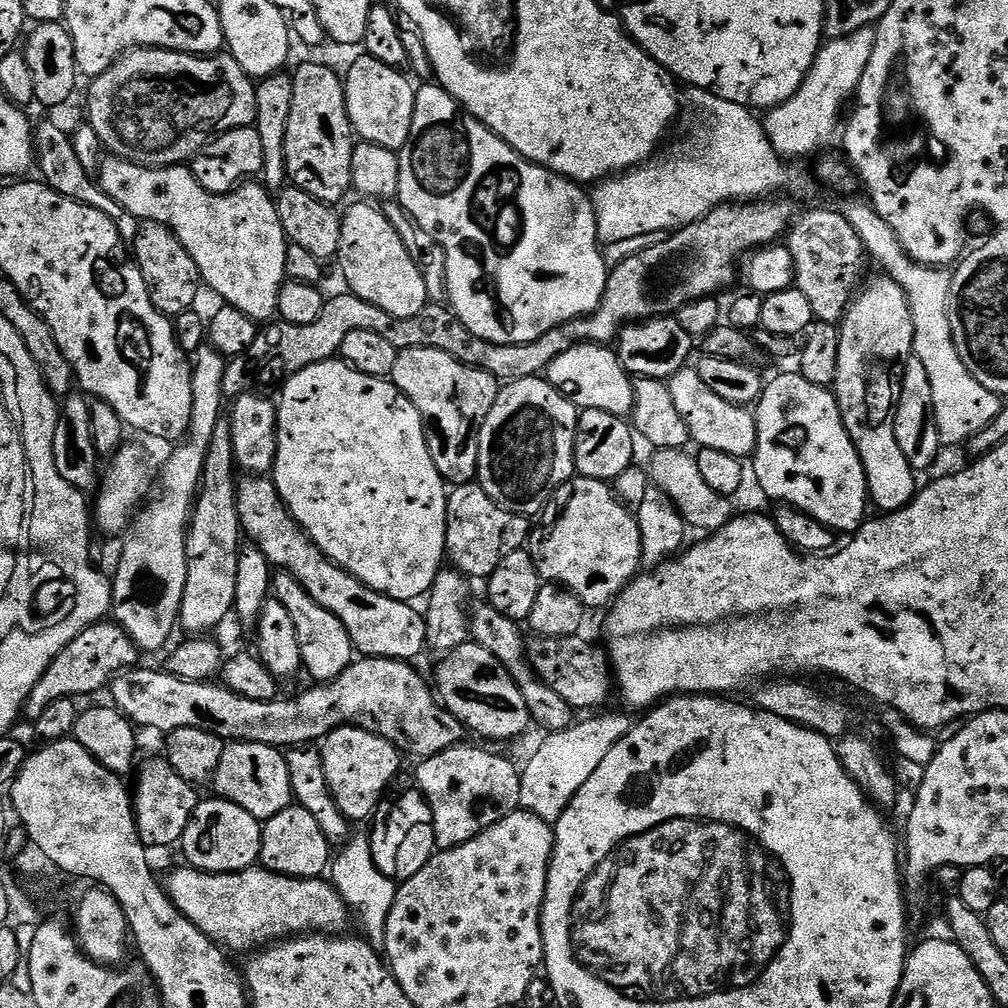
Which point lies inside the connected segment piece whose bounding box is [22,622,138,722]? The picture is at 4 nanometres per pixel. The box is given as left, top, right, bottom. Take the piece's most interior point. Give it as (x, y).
(103, 651)

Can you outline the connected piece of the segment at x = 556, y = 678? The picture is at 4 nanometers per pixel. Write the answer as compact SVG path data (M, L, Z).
M533 635L526 644L526 655L528 664L535 670L537 676L542 682L546 682L546 686L550 686L562 698L566 698L566 702L573 710L580 708L592 708L588 710L600 710L604 703L608 700L608 691L613 691L614 676L610 671L610 660L603 651L600 652L596 648L591 648L586 641L583 640L583 635L575 636L537 636Z

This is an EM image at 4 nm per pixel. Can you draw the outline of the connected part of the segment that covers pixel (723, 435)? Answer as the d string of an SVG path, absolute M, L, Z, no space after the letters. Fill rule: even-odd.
M686 366L678 370L672 379L667 381L670 398L674 398L674 406L678 414L682 414L682 422L686 422L688 435L697 440L700 448L723 450L731 456L748 458L756 450L756 417L747 407L726 402L726 398L718 398L714 390L702 382L699 371L695 367Z

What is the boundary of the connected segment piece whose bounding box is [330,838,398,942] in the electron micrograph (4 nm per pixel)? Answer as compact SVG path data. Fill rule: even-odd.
M349 839L348 843L335 853L330 864L330 882L338 890L338 894L348 904L349 913L360 919L360 924L369 932L367 935L373 941L380 942L384 938L384 927L390 918L390 910L394 910L394 898L398 884L382 874L382 870L375 865L374 854L367 839Z

